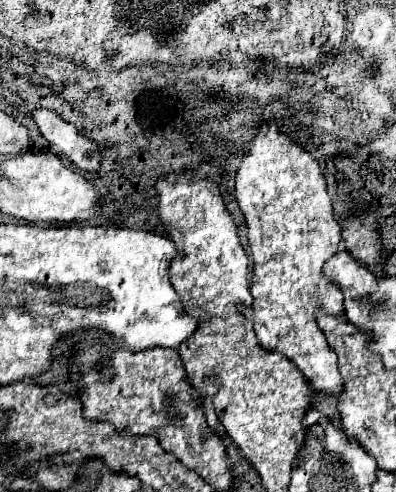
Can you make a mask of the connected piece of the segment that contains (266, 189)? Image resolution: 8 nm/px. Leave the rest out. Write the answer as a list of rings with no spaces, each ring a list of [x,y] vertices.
[[[267,124],[259,130],[253,140],[251,150],[245,154],[237,168],[235,192],[241,212],[245,214],[249,228],[249,246],[253,254],[253,276],[249,292],[253,296],[251,306],[239,306],[243,316],[253,322],[257,340],[263,348],[281,352],[293,360],[293,352],[301,352],[305,340],[321,340],[321,328],[317,326],[317,310],[327,310],[329,314],[341,314],[343,294],[341,288],[323,274],[325,262],[331,254],[337,254],[341,248],[341,226],[333,216],[331,198],[327,194],[327,182],[319,162],[295,140],[295,136],[281,132],[275,124]]]

